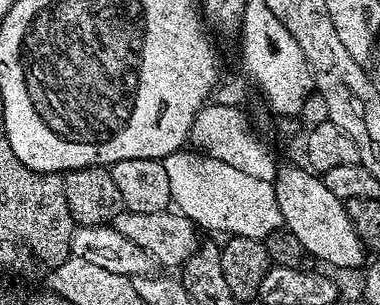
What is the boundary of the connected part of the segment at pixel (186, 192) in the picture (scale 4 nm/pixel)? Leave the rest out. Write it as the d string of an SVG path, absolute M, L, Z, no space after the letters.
M193 149L172 153L162 160L162 164L164 173L168 173L173 206L199 228L223 231L226 237L239 235L265 240L267 235L283 226L273 183L260 181L232 165L224 165L224 161L216 161Z

